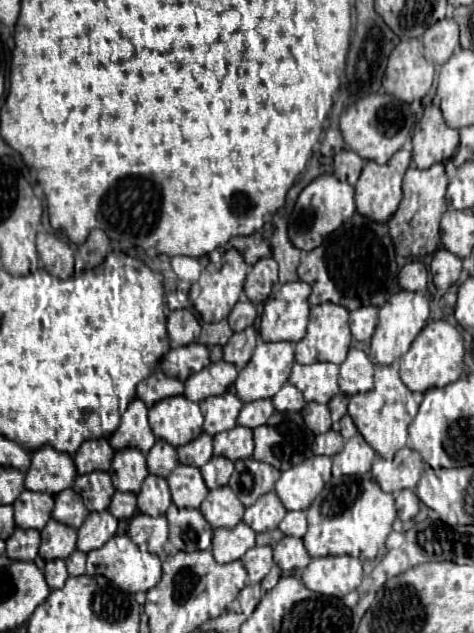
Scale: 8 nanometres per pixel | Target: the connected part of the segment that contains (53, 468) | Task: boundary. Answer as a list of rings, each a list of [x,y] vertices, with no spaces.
[[[40,447],[32,453],[32,465],[26,473],[26,489],[56,495],[74,485],[76,465],[68,453],[52,447]]]

